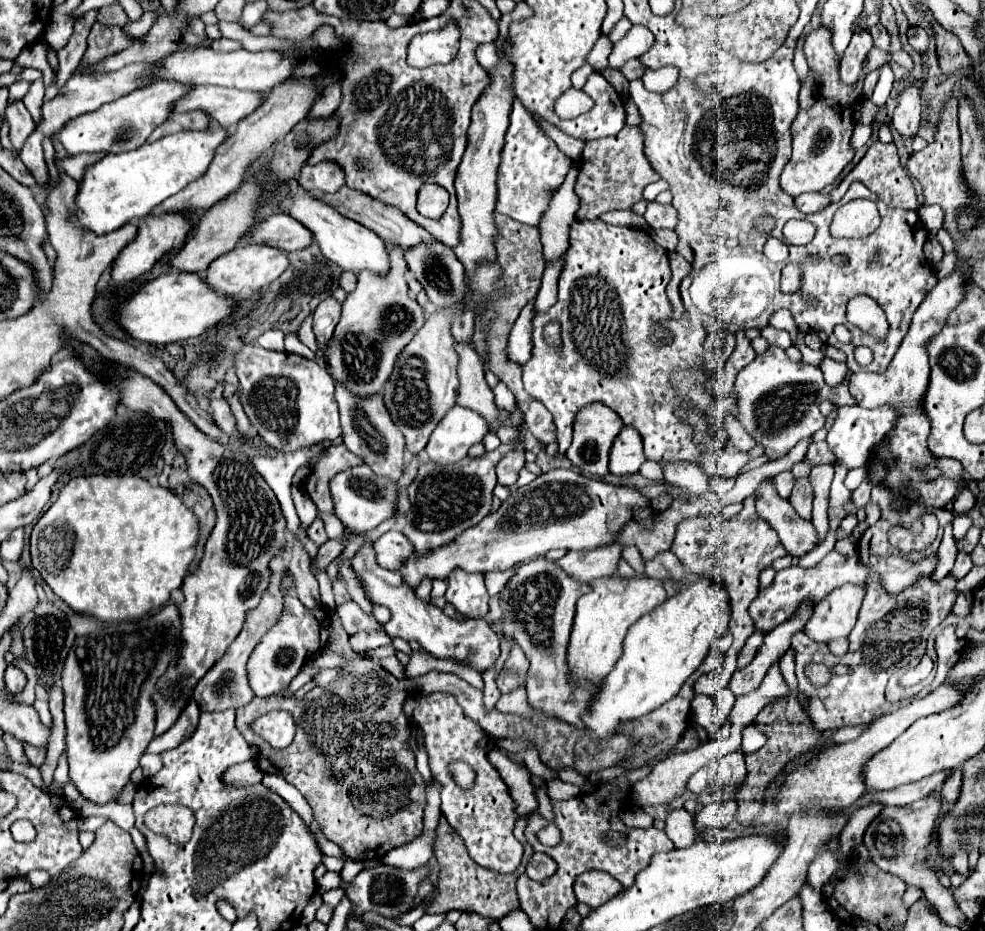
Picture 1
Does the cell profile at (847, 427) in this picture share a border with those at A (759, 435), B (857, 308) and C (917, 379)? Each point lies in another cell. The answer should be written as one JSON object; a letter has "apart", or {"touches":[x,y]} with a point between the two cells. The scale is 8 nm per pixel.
{"A":{"touches":[848,405]},"B":"apart","C":{"touches":[893,424]}}

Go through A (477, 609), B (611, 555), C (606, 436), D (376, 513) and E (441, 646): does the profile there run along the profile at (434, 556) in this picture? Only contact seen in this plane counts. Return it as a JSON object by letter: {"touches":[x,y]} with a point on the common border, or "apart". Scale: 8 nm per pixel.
{"A":{"touches":[466,572]},"B":{"touches":[590,548]},"C":{"touches":[579,470]},"D":"apart","E":{"touches":[405,581]}}

